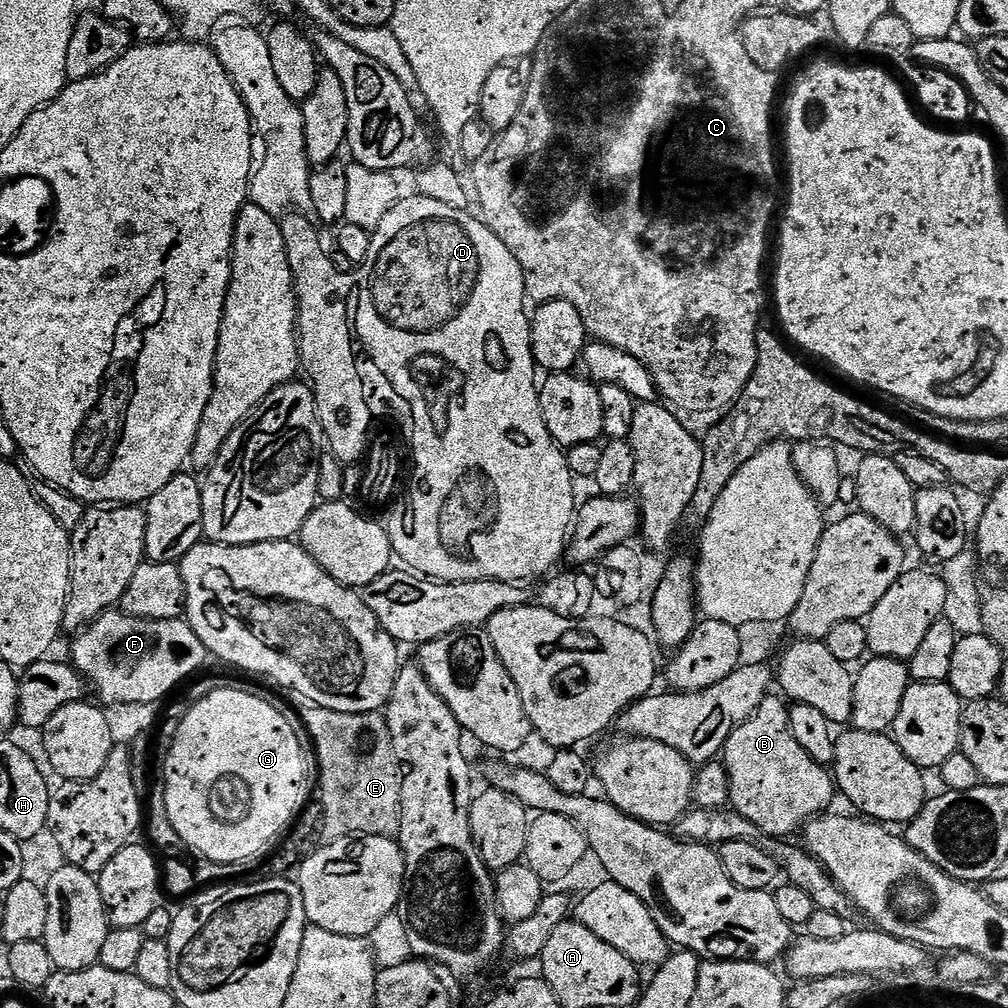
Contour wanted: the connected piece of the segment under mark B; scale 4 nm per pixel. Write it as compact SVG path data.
M775 695L765 696L758 710L754 710L754 714L746 722L732 731L730 738L724 743L722 763L730 774L731 807L754 822L754 826L758 826L758 830L762 830L767 836L788 838L795 828L803 829L809 820L821 815L827 809L824 807L831 802L832 795L837 795L838 789L833 773L825 765L814 762L814 758L810 758L810 754L806 754L806 750L798 746L798 738L794 738L790 730L789 705L779 695Z

